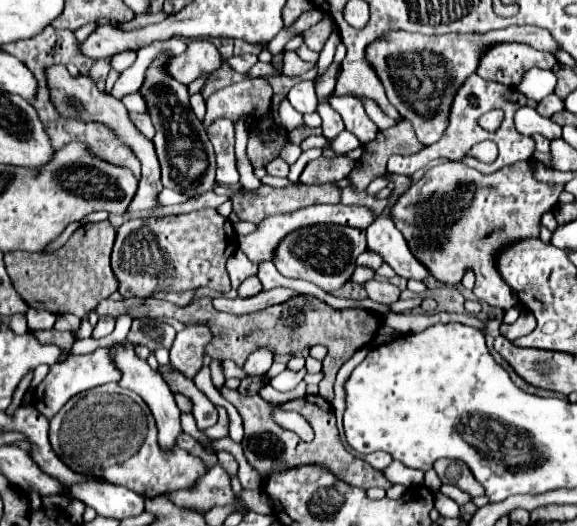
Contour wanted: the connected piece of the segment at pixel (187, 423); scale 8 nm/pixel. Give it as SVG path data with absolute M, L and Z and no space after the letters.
M182 413L180 415L180 423L182 423L182 431L188 433L188 435L192 435L192 437L196 437L202 445L206 445L210 441L206 435L200 433L200 429L196 427L196 421L194 421L194 417L190 413Z

